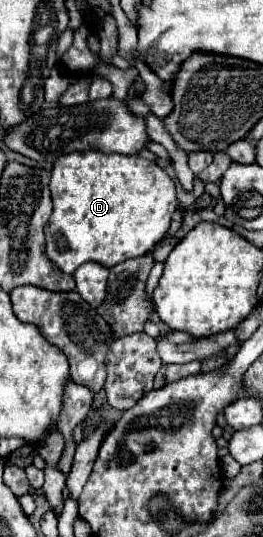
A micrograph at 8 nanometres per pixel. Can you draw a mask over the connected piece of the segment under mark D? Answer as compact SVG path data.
M100 150L72 152L60 156L52 168L50 192L54 210L46 226L46 252L48 258L66 274L74 274L76 290L92 308L98 308L106 296L108 268L148 254L168 232L172 214L178 208L176 188L172 178L158 166L136 156L124 154L104 154Z

